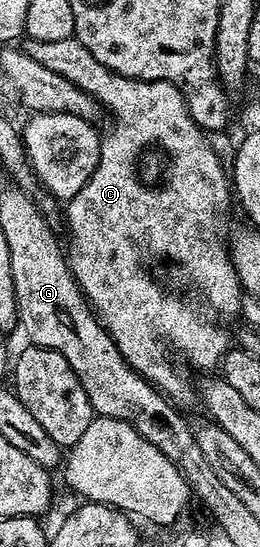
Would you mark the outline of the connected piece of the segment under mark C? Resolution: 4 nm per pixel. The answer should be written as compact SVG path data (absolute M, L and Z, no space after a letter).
M75 36L66 40L34 40L30 37L25 37L22 42L22 49L25 54L29 54L34 60L38 60L38 64L46 64L46 68L50 68L50 72L58 72L58 76L66 76L66 80L70 80L70 84L74 84L78 88L85 90L94 101L100 103L105 111L112 110L112 114L116 117L116 126L112 126L100 139L100 155L98 156L98 168L90 176L90 180L86 180L86 184L82 184L82 188L73 198L67 199L68 214L66 210L66 222L68 218L68 246L66 242L66 257L68 267L71 268L73 276L76 278L76 283L80 285L84 291L85 299L90 303L95 315L100 319L104 329L114 340L114 344L122 352L125 362L140 375L146 382L151 382L169 402L177 407L185 408L193 401L197 401L198 394L192 386L176 371L176 366L172 361L175 358L182 358L189 362L196 370L208 370L204 372L212 372L212 370L221 365L224 357L227 356L230 349L228 343L228 334L216 322L208 322L208 318L204 314L199 314L194 307L188 302L183 302L176 294L171 294L168 290L163 290L158 283L152 279L152 274L144 265L151 258L169 258L172 262L177 262L178 265L184 266L186 273L192 277L192 282L198 289L204 293L204 298L217 310L220 314L236 314L240 310L240 294L242 295L242 285L240 277L236 271L236 265L232 262L232 255L228 252L226 245L226 229L224 230L223 218L228 214L228 205L233 205L234 190L230 185L230 174L220 163L217 147L208 143L208 135L200 129L190 112L188 105L184 99L184 93L174 84L169 82L143 82L137 78L127 78L121 74L116 74L110 68L106 68L106 64L98 64L98 60L94 60L94 56L90 52L90 48L82 45Z

